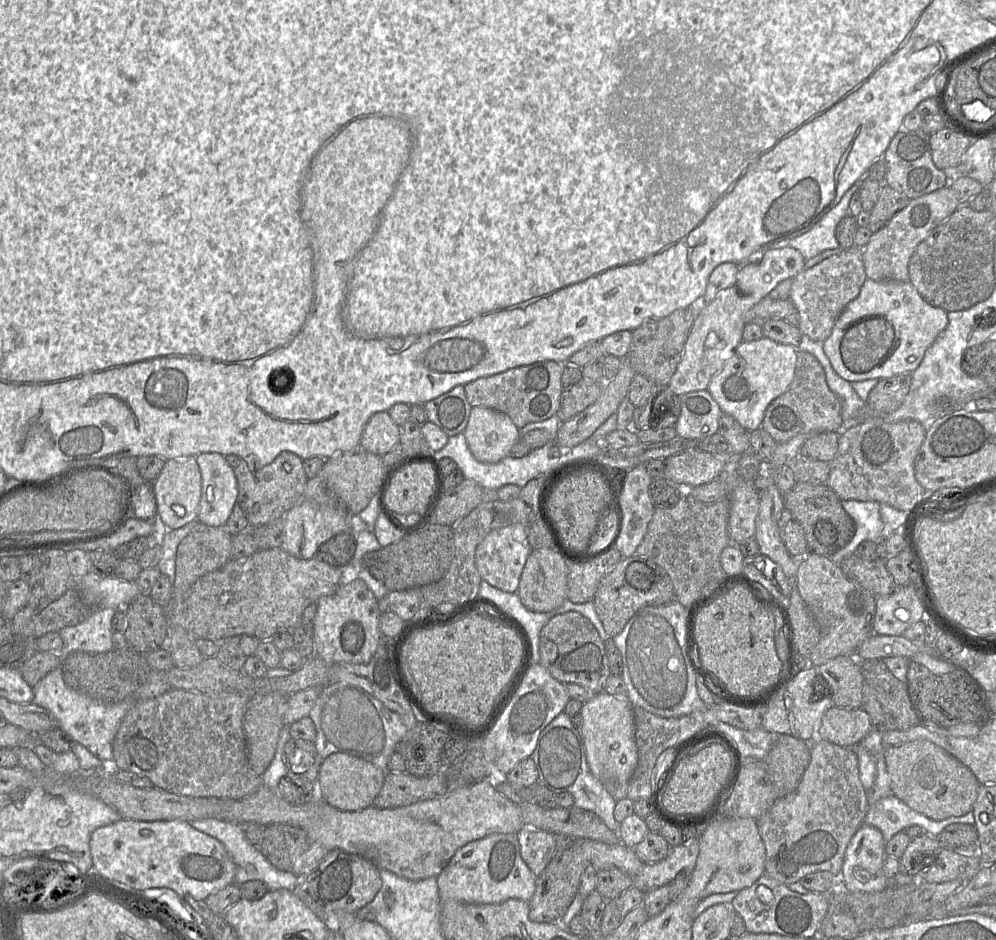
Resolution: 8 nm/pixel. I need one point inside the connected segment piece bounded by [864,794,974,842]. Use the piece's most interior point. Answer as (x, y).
(890, 815)

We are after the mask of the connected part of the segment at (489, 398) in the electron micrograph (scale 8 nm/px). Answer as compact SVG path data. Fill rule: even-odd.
M541 361L481 377L464 385L472 407L487 407L507 414L521 429L528 423L542 422L557 414L561 395L562 365L556 361Z

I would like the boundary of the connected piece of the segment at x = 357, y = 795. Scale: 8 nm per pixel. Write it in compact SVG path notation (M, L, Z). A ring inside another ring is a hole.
M333 753L325 758L317 778L318 797L342 811L358 811L373 805L383 787L386 773L373 763L347 753Z

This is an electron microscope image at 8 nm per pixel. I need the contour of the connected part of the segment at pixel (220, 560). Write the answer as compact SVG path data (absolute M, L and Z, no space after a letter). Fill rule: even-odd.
M195 521L194 528L177 547L173 593L184 600L185 594L199 577L225 565L231 558L231 539L232 535L225 527L213 527Z

